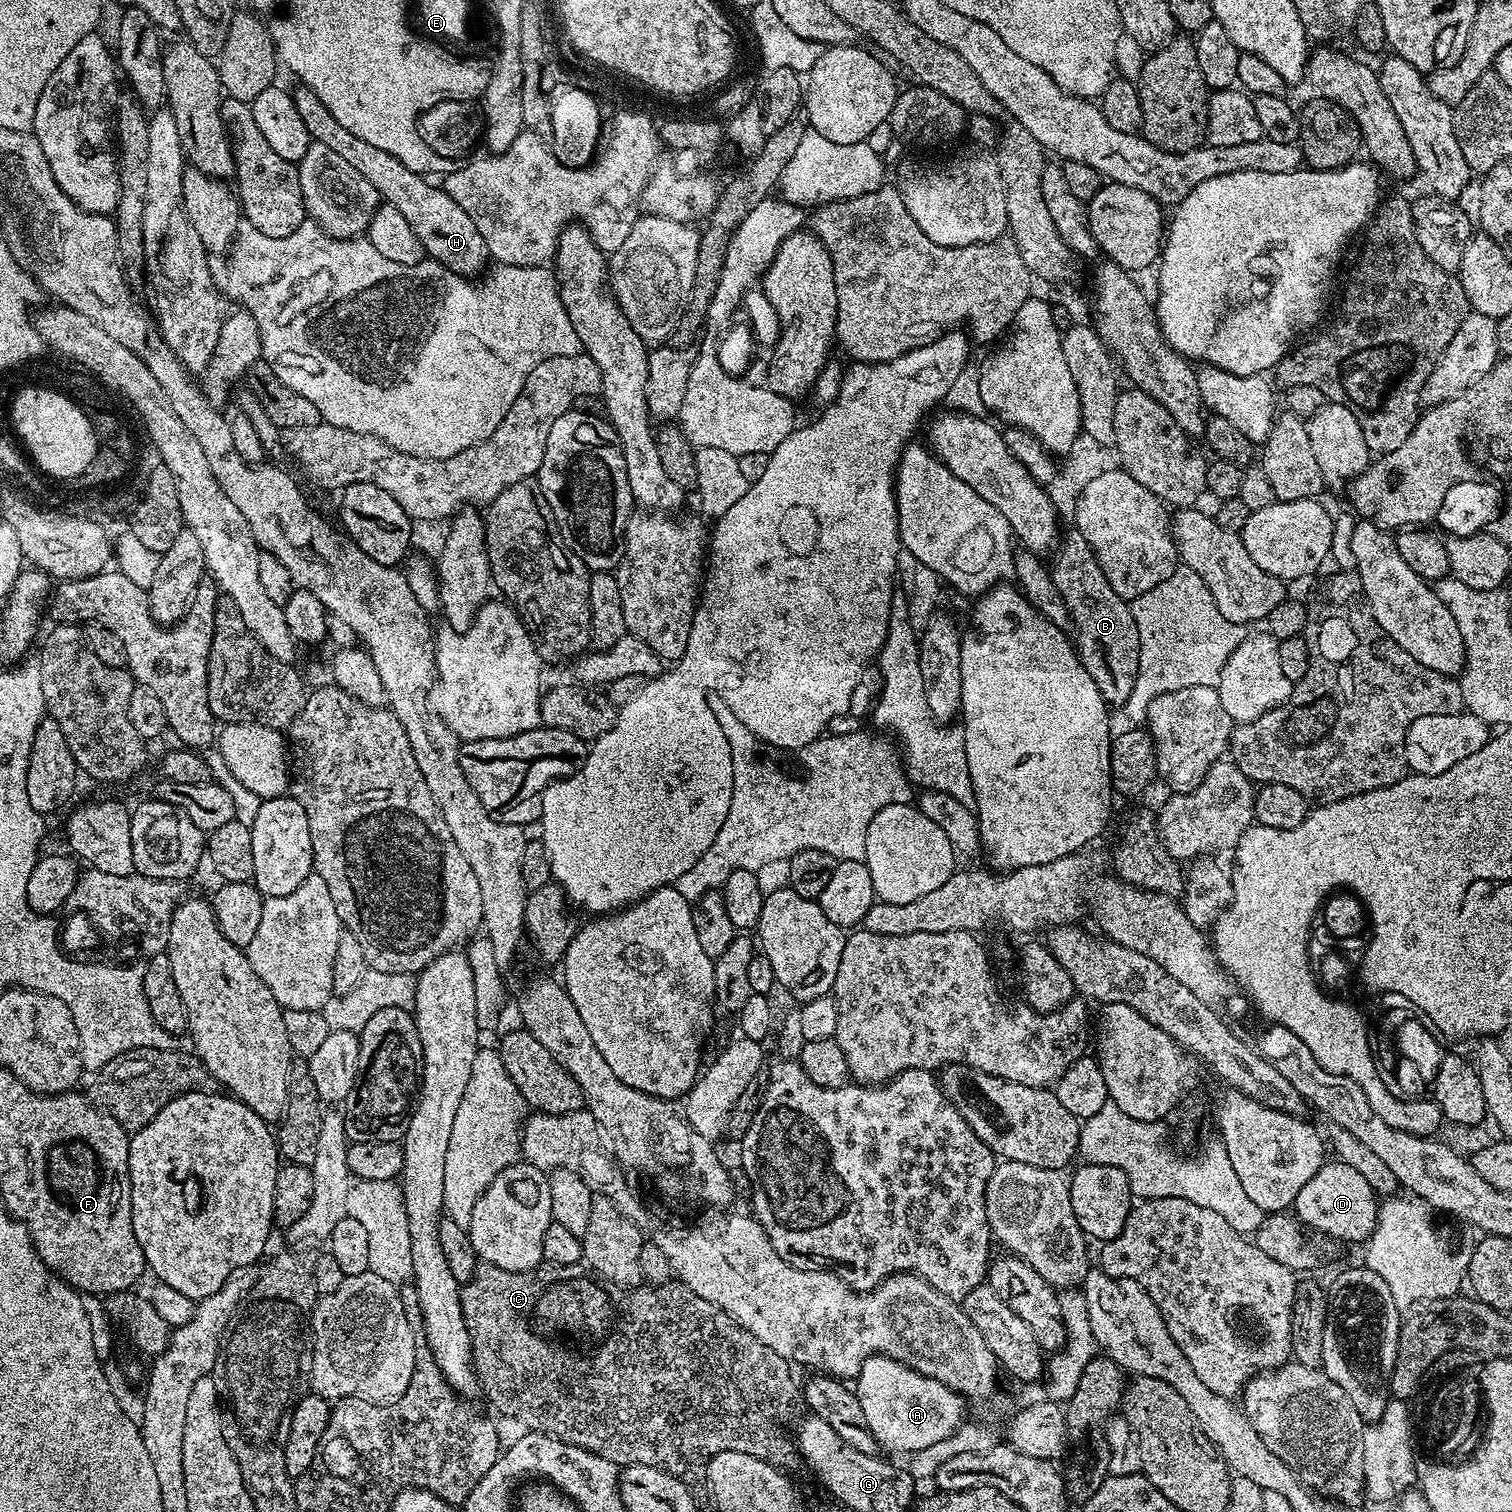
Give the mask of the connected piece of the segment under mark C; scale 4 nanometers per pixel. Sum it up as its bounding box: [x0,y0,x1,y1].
[460,1262,802,1476]

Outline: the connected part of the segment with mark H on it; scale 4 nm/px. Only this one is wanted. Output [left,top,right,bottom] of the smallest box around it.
[292,86,489,278]

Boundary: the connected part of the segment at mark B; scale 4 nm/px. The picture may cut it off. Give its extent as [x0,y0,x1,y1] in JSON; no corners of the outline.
[1050,530,1140,706]

